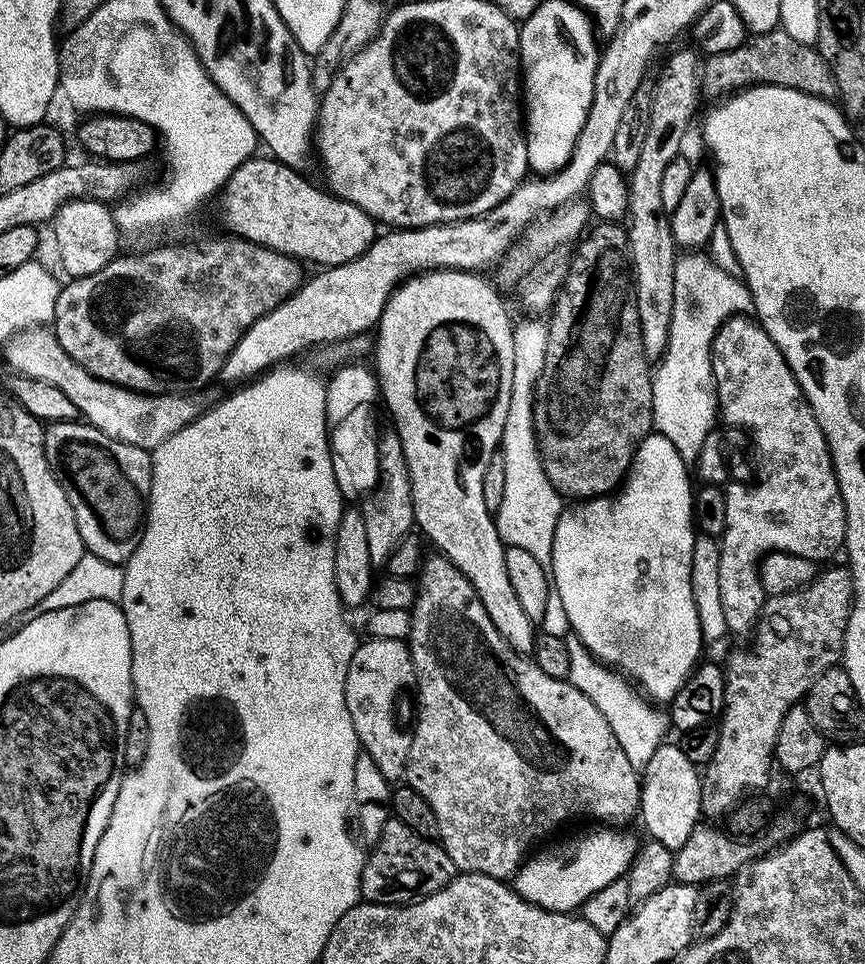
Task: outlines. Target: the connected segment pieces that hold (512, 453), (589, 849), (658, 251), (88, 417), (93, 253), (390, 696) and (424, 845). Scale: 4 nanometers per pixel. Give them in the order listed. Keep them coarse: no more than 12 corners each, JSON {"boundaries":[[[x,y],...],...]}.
{"boundaries":[[[548,325],[514,328],[514,378],[500,439],[505,545],[552,567],[562,498],[536,444],[536,379]],[[612,826],[529,855],[514,891],[572,914],[621,879],[638,840]],[[680,48],[652,85],[650,128],[626,179],[642,350],[668,349],[678,245],[662,206],[702,100]],[[51,327],[3,341],[13,373],[87,423],[151,450],[201,415],[199,395],[131,392],[90,374]],[[64,203],[52,219],[56,252],[71,279],[119,255],[113,209]],[[403,640],[357,643],[346,710],[389,782],[404,780],[411,735],[396,699],[416,671]],[[390,818],[364,857],[360,895],[403,906],[457,874],[443,844]]]}

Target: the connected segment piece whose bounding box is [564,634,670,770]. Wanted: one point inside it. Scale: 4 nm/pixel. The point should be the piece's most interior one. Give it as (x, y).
(639, 728)

